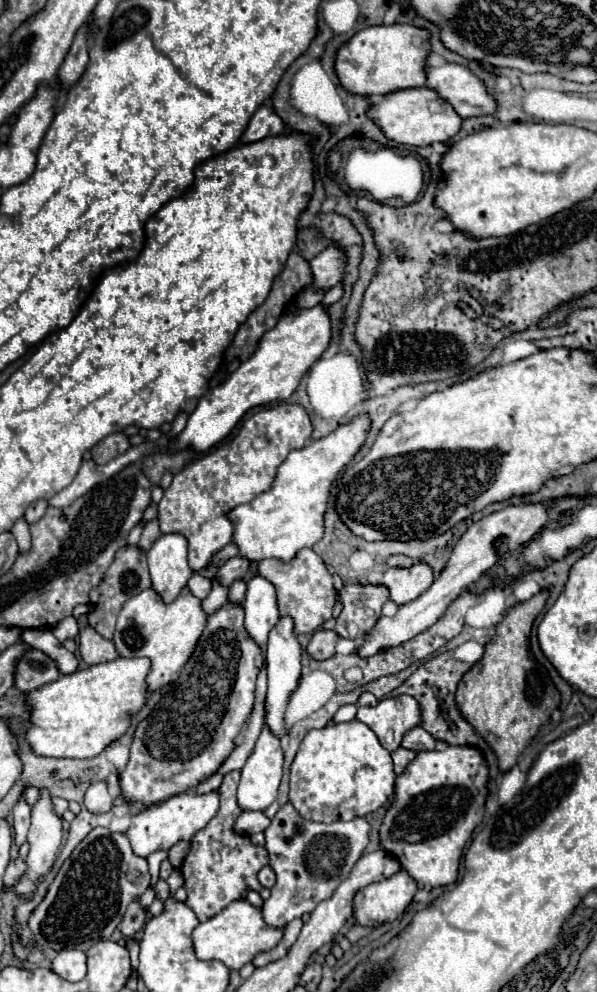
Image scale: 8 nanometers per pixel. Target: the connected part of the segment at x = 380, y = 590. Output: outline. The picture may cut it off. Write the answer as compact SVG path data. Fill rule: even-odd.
M344 584L340 598L342 612L334 630L344 638L362 642L376 626L382 604L388 602L390 592L382 584Z

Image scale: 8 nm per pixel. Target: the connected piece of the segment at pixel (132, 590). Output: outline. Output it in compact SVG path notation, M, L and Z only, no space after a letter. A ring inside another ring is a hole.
M124 546L116 552L114 556L114 562L110 564L108 572L104 574L104 580L92 590L90 594L90 610L88 610L88 622L90 626L102 634L104 638L112 640L114 636L114 628L116 628L116 618L118 618L118 612L122 608L122 604L136 596L138 592L142 592L144 588L150 588L152 582L150 582L150 574L148 574L148 564L146 564L146 552L138 546Z

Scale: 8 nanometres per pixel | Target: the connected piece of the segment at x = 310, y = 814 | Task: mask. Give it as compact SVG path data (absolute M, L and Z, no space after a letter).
M360 720L352 722L328 722L328 726L320 730L310 730L300 748L298 754L292 762L290 768L290 792L288 798L296 812L314 822L336 822L336 820L354 820L358 816L366 816L374 810L378 810L386 800L394 794L394 768L392 768L392 758L386 748L378 742L376 734L362 724Z

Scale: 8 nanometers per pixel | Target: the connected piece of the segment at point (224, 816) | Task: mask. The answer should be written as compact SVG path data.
M240 770L228 772L224 776L224 782L220 784L220 810L218 814L208 822L206 828L194 834L192 846L188 856L184 858L184 864L180 866L180 872L184 876L184 888L188 892L186 904L196 912L200 922L206 922L214 918L218 912L222 912L230 902L244 898L244 892L248 888L260 892L262 886L258 882L258 872L262 866L270 862L268 850L262 846L254 846L248 836L236 834L234 824L236 818L244 812L236 800L236 786L240 780Z

